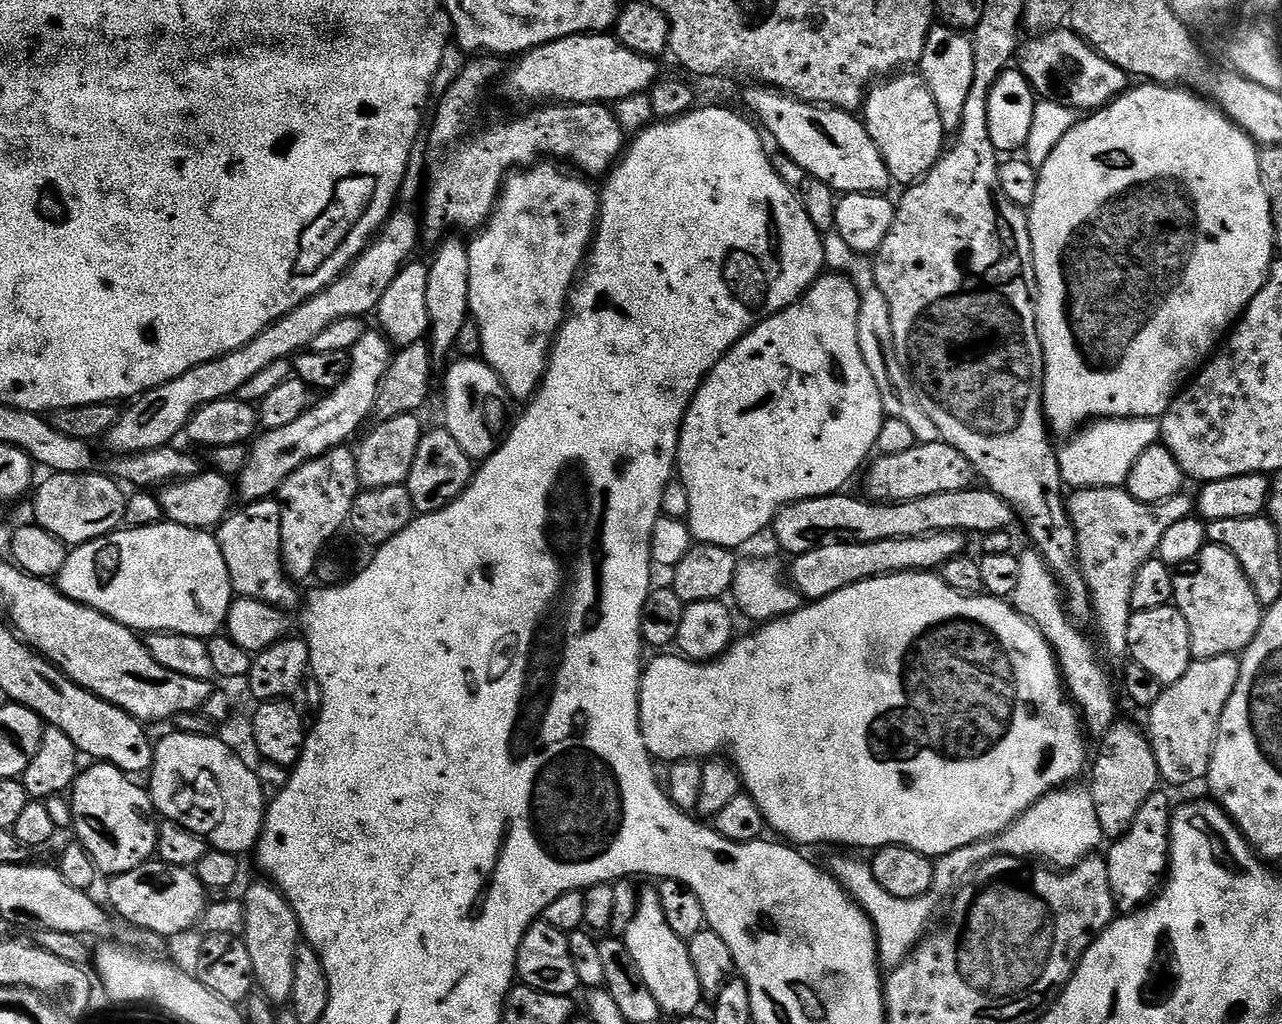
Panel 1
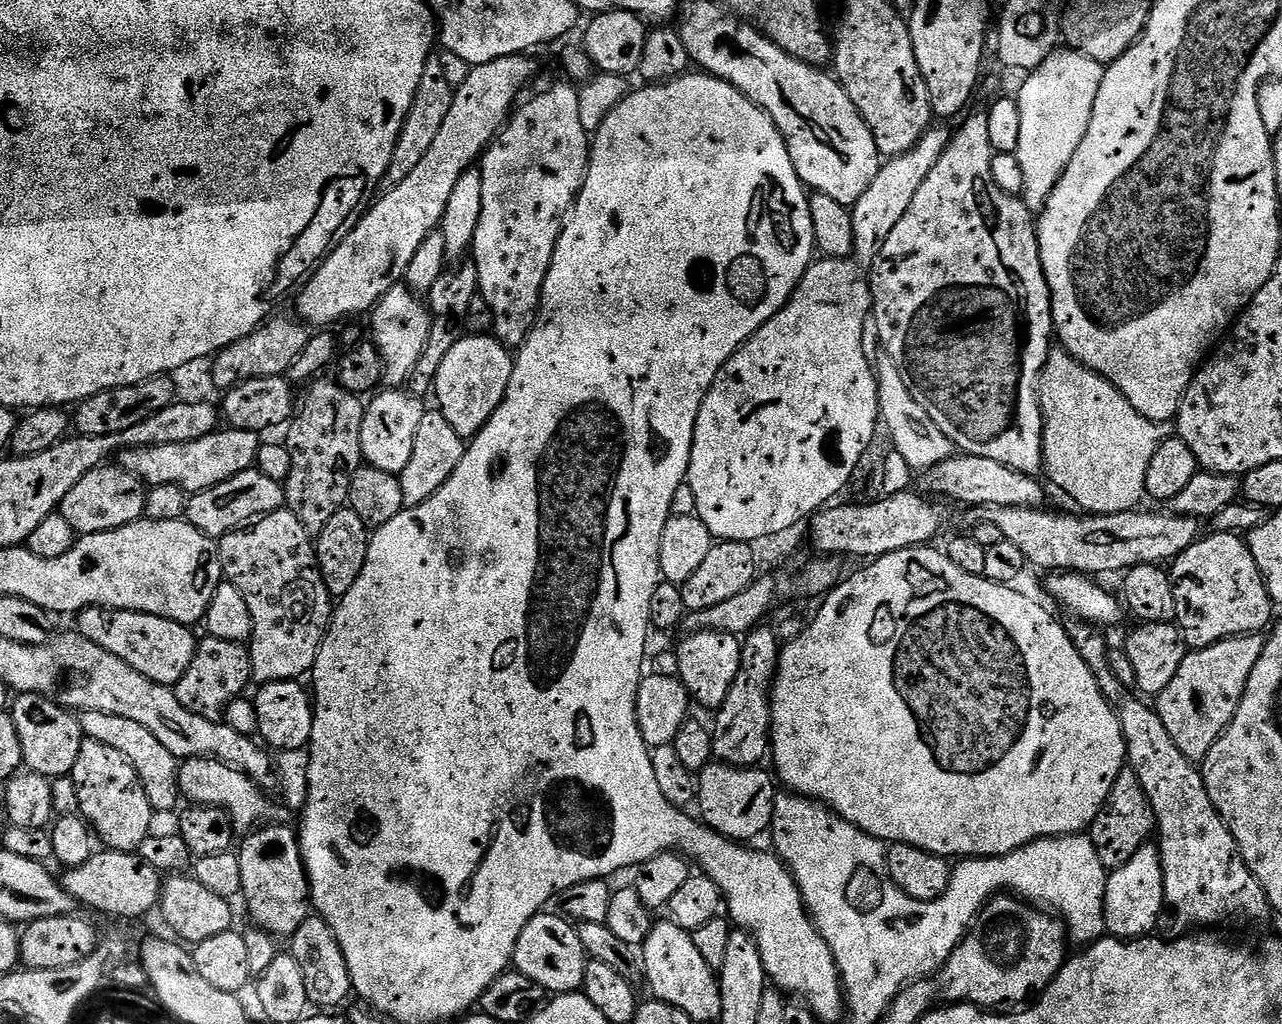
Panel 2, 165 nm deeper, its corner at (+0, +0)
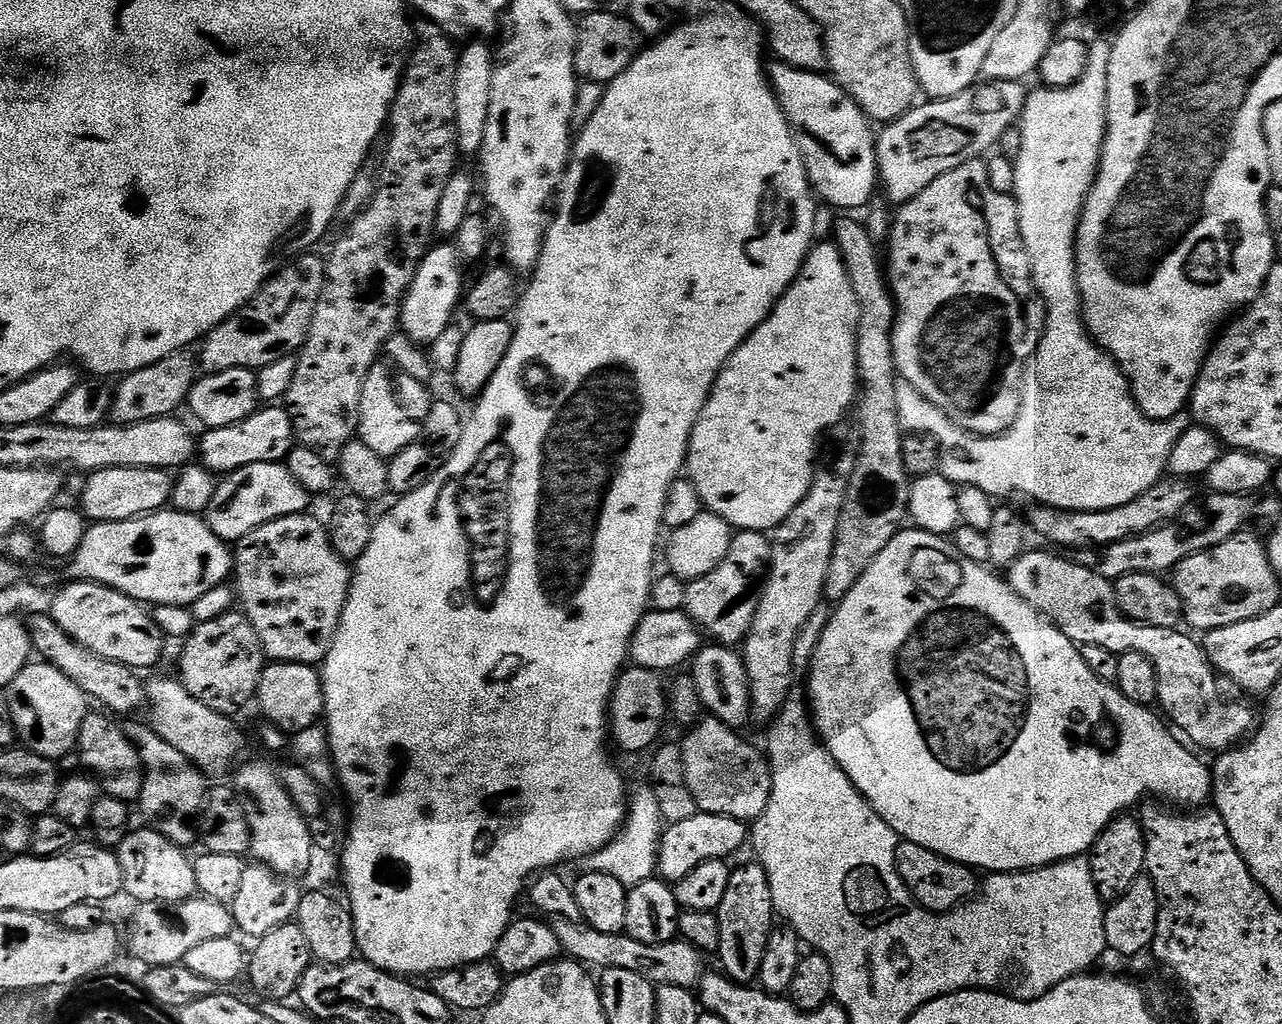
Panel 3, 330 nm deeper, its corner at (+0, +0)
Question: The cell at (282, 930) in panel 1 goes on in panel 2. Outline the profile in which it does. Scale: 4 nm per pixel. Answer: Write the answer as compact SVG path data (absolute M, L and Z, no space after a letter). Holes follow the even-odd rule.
M260 826L243 837L244 845L239 845L238 855L242 866L242 900L248 903L251 923L277 938L290 938L310 914L310 893L308 875L304 869L304 859L300 857L300 842L295 831L288 828L268 828Z

